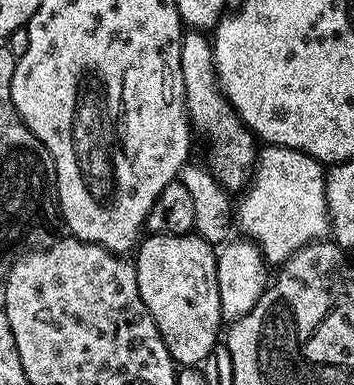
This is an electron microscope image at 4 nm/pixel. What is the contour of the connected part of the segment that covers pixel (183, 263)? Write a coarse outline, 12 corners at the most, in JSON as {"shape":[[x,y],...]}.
{"shape":[[148,234],[138,294],[177,365],[221,339],[217,255]]}

